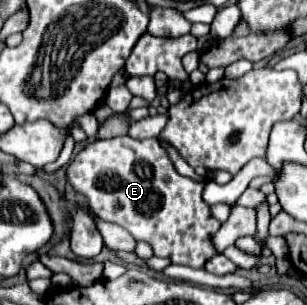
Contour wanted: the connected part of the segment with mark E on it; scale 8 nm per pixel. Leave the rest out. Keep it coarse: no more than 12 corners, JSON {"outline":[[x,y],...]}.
{"outline":[[156,138],[86,144],[74,190],[154,256],[202,268],[220,222]]}

